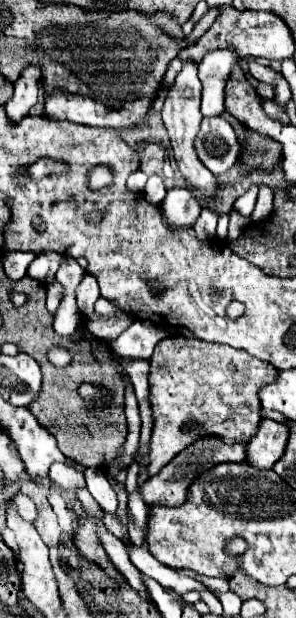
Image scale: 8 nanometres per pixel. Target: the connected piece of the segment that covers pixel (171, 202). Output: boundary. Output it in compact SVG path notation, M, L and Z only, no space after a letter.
M171 188L161 203L160 209L169 230L191 228L201 214L199 202L187 188Z

